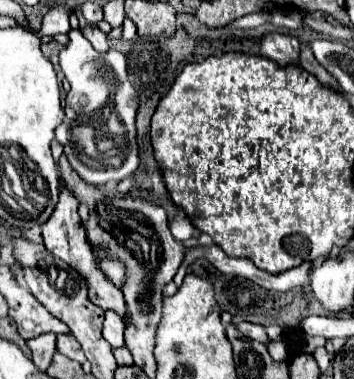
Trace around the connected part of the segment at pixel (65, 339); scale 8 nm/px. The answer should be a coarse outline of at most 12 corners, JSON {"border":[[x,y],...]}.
{"border":[[72,333],[58,335],[56,345],[72,361],[86,361]]}

